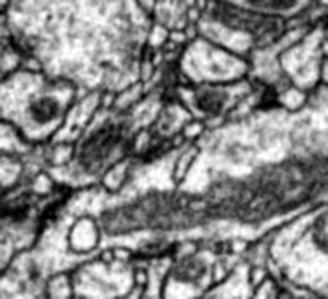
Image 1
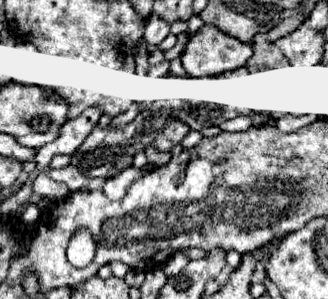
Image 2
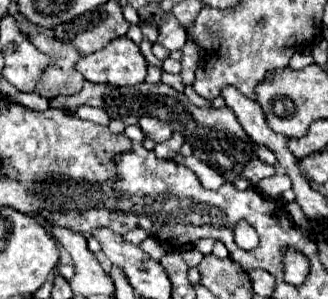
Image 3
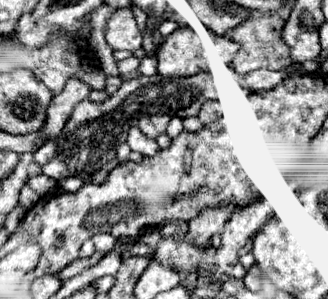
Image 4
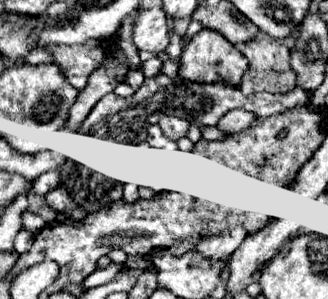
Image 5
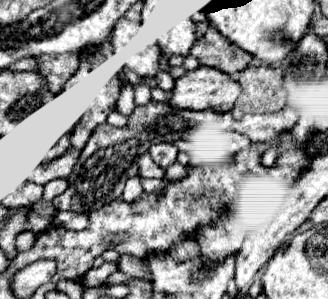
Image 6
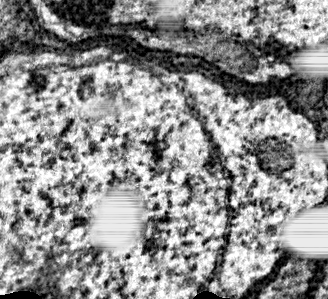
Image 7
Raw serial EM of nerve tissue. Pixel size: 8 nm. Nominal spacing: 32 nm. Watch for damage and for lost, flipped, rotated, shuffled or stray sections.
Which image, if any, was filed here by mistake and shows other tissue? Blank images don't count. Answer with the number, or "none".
7

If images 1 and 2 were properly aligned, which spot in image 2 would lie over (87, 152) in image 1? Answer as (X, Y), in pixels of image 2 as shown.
(84, 162)

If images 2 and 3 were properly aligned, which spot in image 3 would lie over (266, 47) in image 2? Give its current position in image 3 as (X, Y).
(62, 64)

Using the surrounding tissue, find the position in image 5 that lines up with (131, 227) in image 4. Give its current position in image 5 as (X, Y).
(144, 249)

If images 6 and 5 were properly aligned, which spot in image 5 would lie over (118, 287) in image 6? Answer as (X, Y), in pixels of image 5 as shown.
(125, 281)

